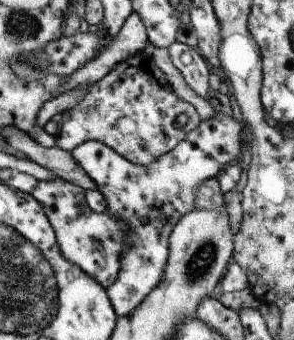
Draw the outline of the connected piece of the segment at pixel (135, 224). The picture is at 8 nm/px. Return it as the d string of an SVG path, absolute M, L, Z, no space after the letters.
M216 112L210 119L199 120L199 124L190 130L185 138L177 143L168 153L157 157L147 166L137 166L126 161L115 151L96 140L88 140L72 148L74 161L86 172L94 182L106 202L105 212L117 222L125 224L125 250L119 257L119 270L115 280L105 289L110 305L116 317L129 314L146 294L162 279L162 272L167 258L167 241L174 224L185 213L195 209L193 206L195 191L200 184L215 178L225 166L239 162L240 133L244 127L242 122L232 113Z

